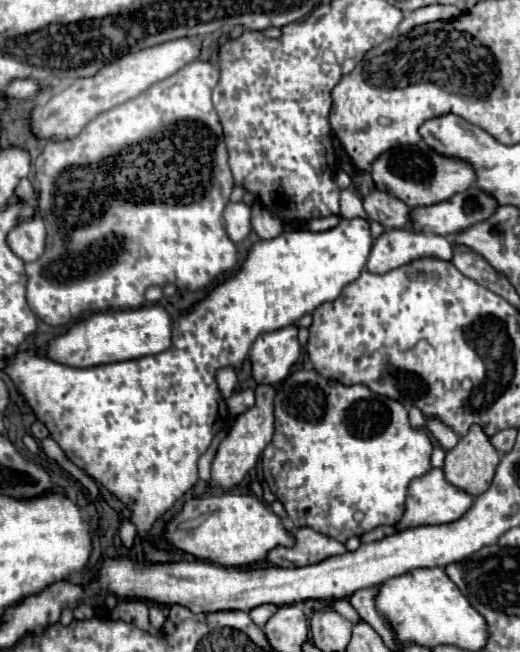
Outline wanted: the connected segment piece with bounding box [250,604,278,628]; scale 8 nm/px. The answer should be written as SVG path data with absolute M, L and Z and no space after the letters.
M262 604L262 606L250 610L250 618L254 620L254 624L258 624L258 628L262 628L262 626L266 624L266 620L268 620L276 610L278 610L278 606L274 606L274 604Z

